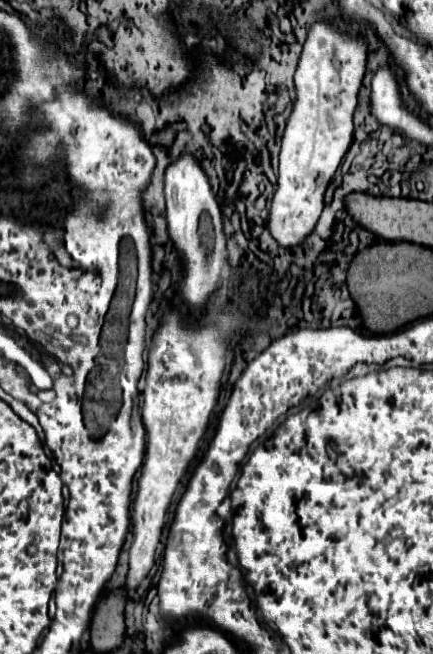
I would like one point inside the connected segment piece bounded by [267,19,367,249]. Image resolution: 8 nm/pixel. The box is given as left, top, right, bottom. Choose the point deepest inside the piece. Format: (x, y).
(332, 65)

